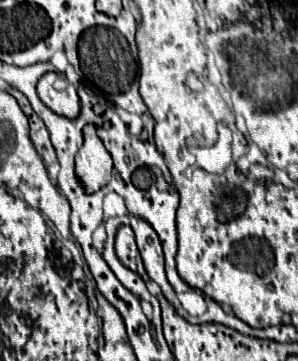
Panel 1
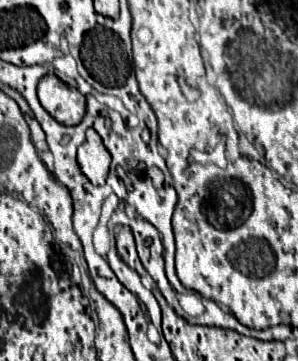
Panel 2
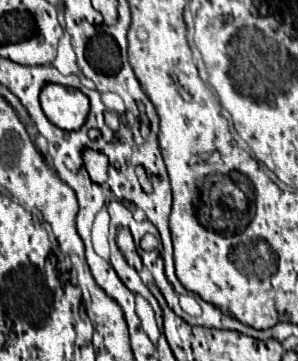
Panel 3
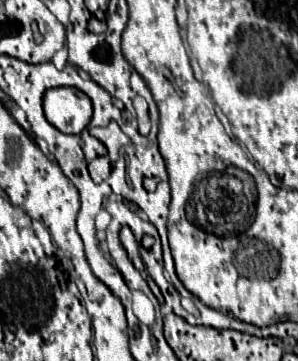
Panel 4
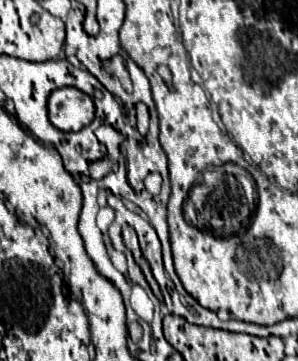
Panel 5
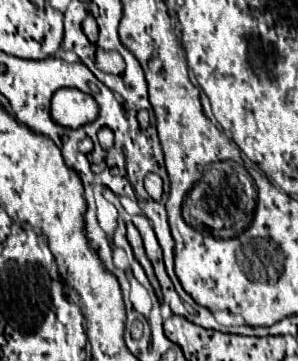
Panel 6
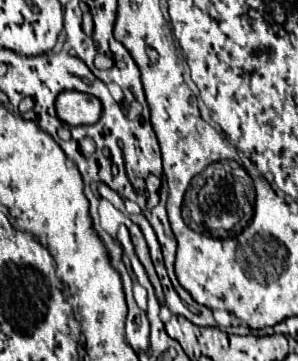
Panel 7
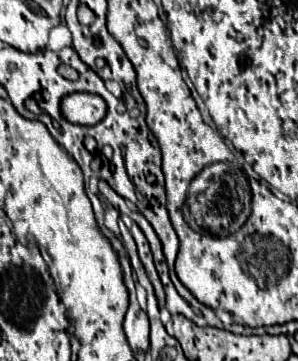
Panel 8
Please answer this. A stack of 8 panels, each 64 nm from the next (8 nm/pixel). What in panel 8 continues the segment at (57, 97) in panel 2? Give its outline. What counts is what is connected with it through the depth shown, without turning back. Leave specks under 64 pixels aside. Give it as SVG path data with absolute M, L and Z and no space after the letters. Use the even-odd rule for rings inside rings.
M74 92L62 98L62 116L72 124L94 126L106 116L106 102L96 94Z

